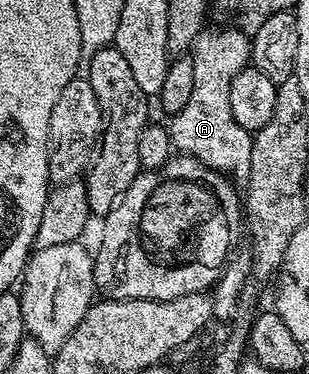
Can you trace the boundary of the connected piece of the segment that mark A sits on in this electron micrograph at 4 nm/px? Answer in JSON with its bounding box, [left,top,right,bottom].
[168,26,254,180]

